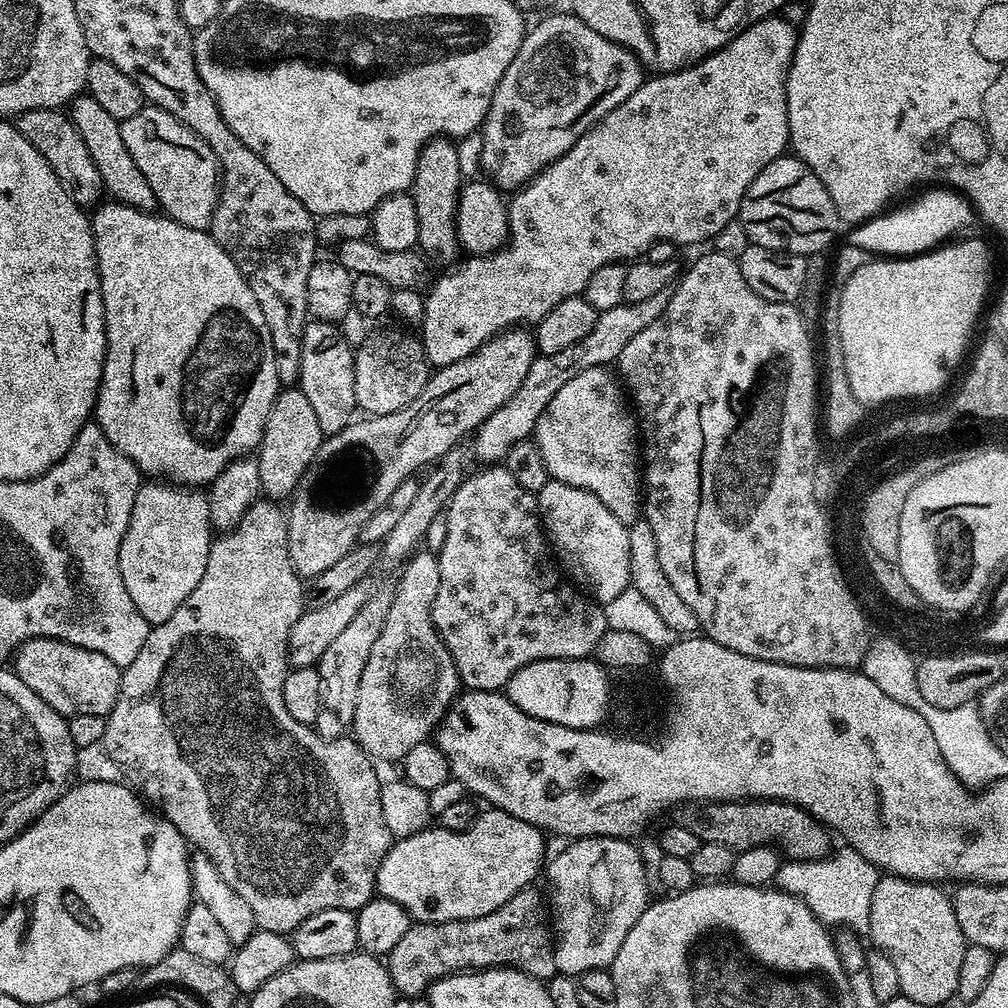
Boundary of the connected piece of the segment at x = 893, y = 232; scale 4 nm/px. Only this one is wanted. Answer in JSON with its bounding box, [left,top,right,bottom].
[846,186,974,258]

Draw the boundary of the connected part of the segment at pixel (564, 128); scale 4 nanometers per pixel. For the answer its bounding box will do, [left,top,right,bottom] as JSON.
[479,11,645,190]

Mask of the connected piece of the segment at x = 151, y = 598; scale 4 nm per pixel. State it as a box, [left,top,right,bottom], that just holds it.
[118,482,214,626]

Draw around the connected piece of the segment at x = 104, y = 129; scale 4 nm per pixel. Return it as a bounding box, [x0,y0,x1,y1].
[70,94,158,213]

